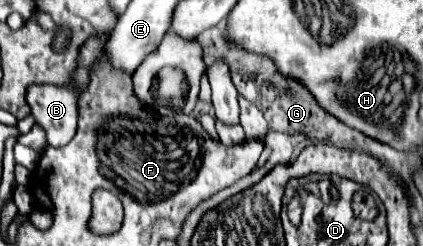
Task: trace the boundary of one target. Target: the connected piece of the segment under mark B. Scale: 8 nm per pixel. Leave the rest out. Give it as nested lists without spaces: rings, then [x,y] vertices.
[[[31,86],[27,102],[35,124],[45,130],[47,144],[65,146],[77,130],[77,92],[57,86]]]

